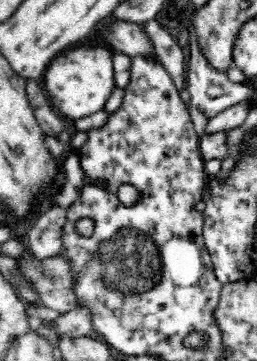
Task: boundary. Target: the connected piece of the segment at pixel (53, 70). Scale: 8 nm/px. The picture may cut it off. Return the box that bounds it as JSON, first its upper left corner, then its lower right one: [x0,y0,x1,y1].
[41,46,117,121]

